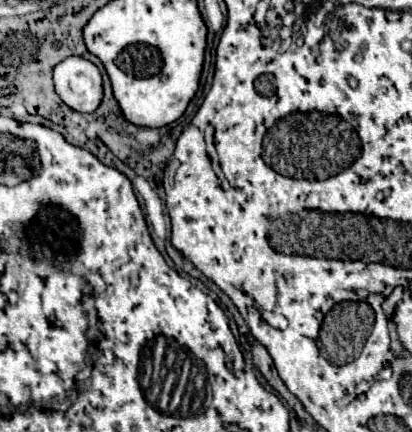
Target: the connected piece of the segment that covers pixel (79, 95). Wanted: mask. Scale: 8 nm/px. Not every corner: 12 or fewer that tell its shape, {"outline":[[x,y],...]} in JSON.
{"outline":[[82,57],[54,69],[60,99],[78,113],[98,109],[100,69]]}

